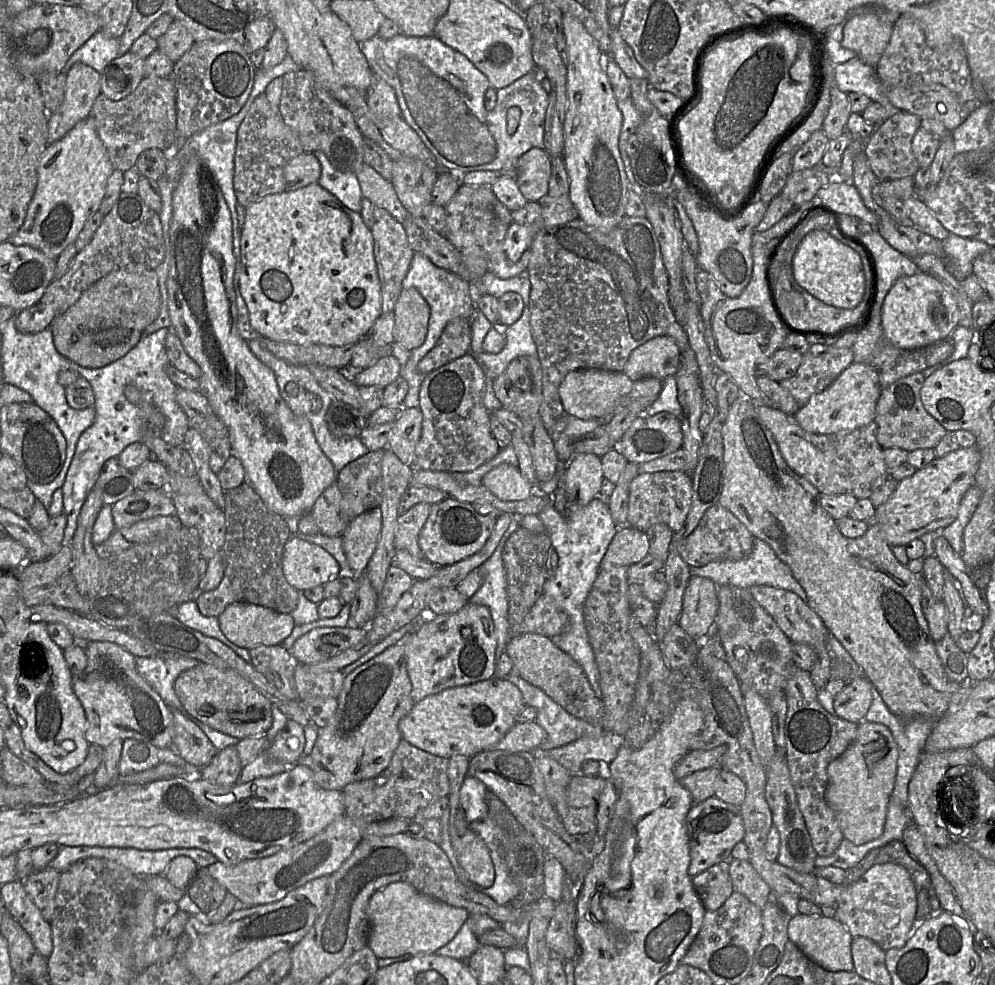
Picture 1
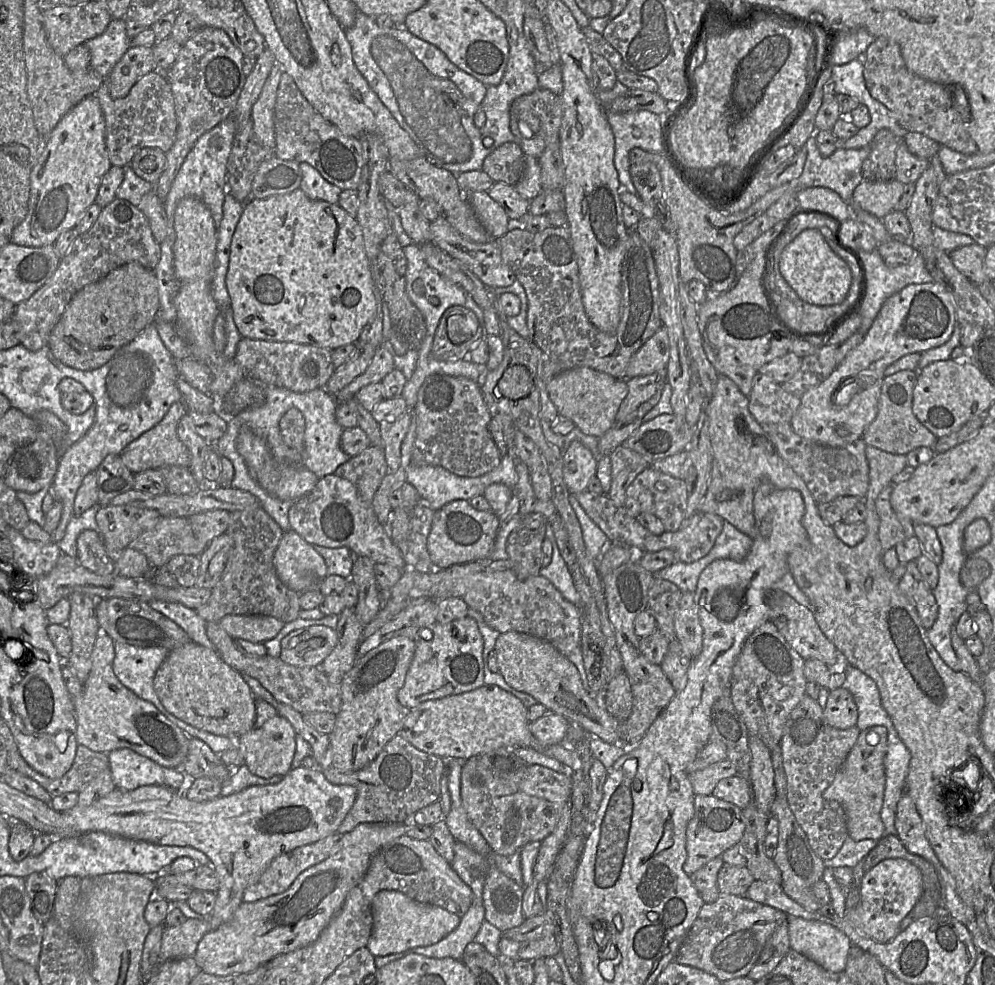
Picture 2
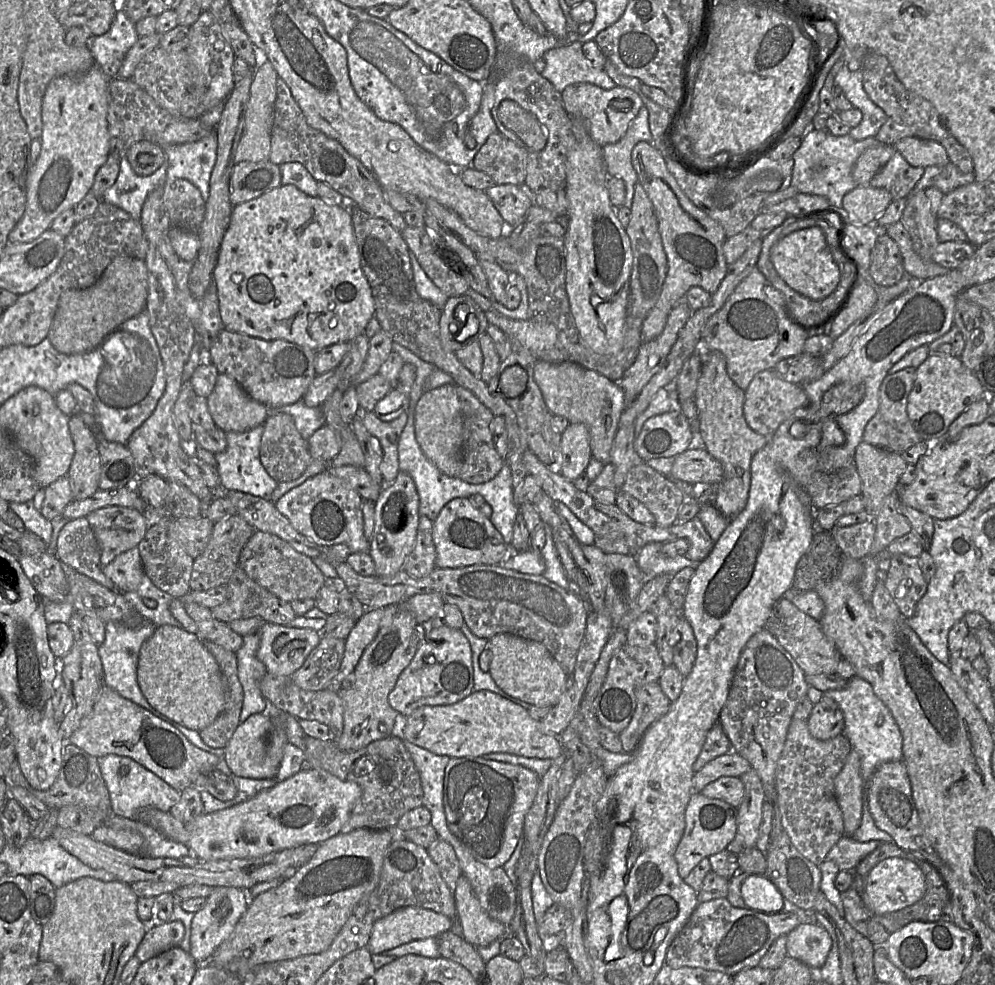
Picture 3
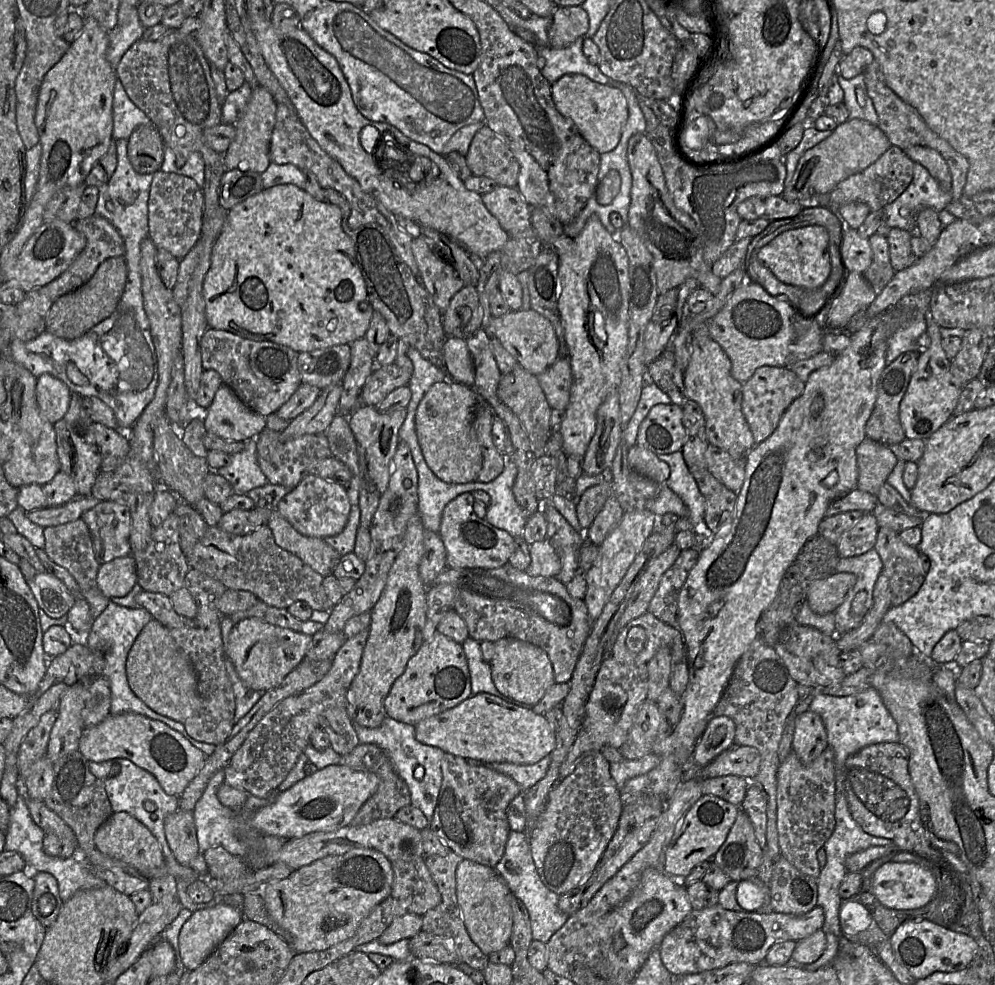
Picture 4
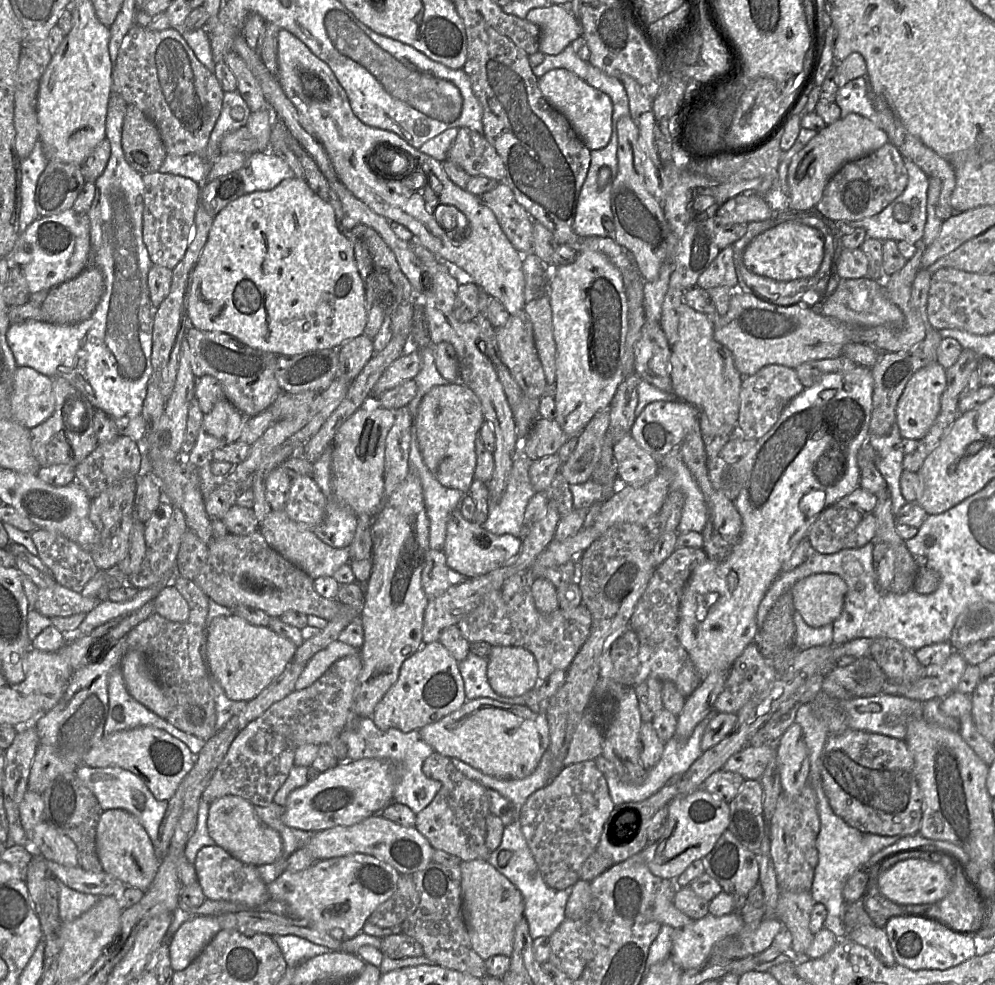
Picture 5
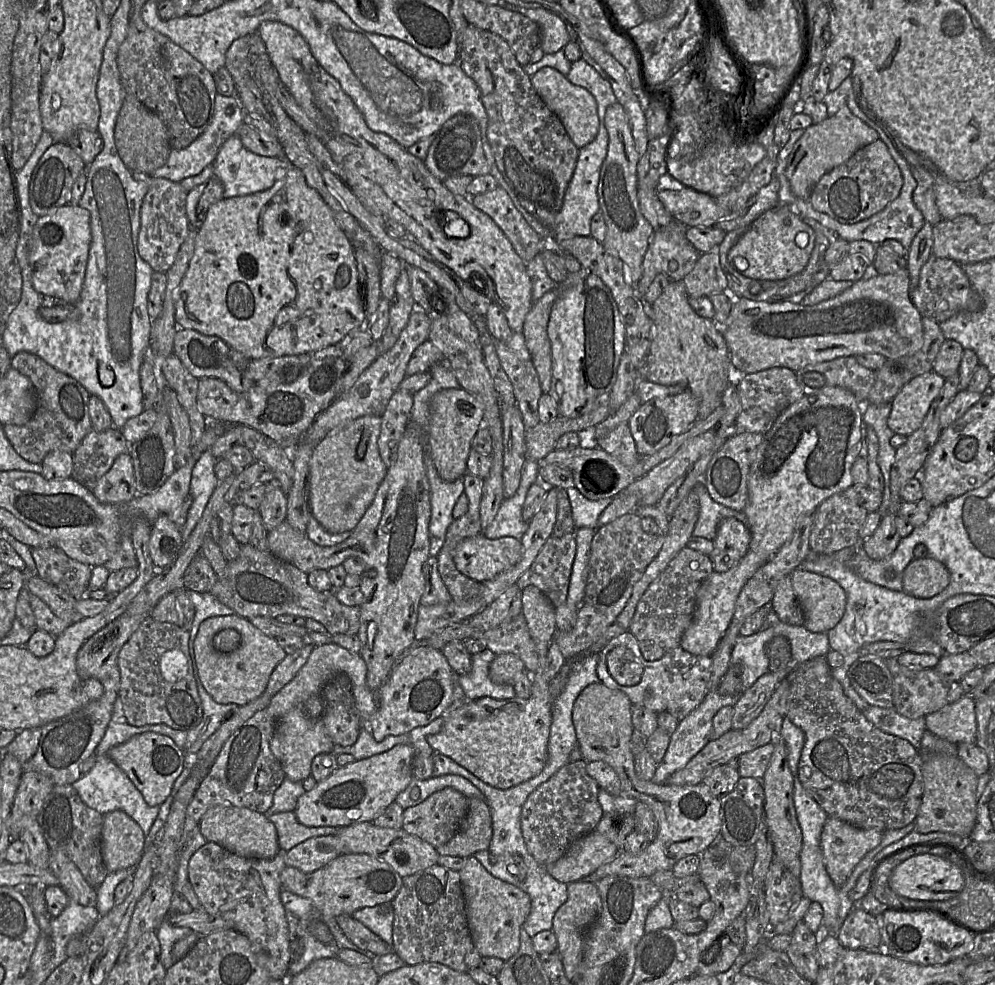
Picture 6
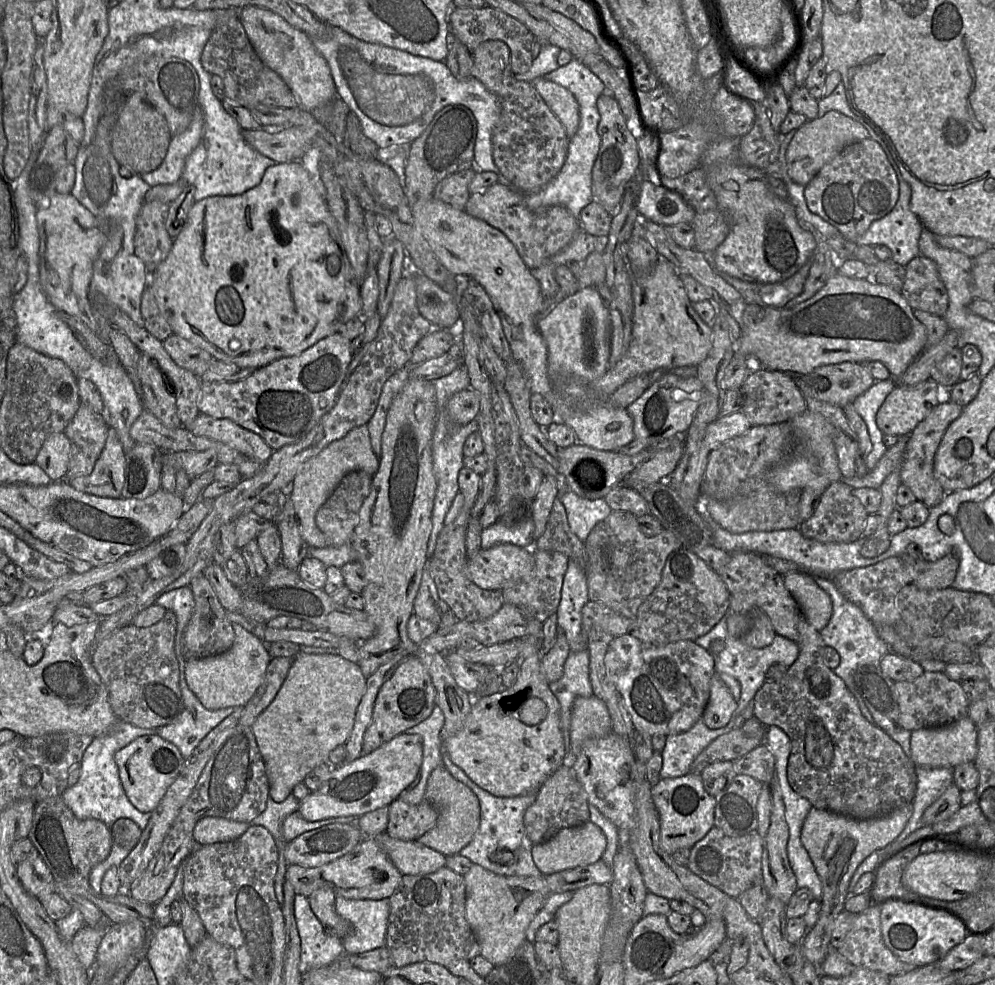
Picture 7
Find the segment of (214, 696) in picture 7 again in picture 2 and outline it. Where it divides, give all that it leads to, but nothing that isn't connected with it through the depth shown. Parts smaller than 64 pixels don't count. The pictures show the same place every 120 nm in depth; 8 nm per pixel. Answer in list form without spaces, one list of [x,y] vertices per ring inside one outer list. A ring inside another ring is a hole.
[[[328,626],[297,629],[281,640],[279,658],[292,666],[315,667],[332,652],[337,642],[336,630]]]

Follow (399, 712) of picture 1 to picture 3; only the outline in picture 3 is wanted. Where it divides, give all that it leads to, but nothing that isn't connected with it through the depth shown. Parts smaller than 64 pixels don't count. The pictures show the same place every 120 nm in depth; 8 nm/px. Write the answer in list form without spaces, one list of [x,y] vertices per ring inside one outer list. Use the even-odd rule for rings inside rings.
[[[406,609],[398,610],[394,616],[387,616],[382,621],[375,639],[364,650],[354,672],[346,678],[338,694],[344,703],[344,726],[342,734],[335,740],[338,747],[345,751],[356,751],[364,748],[373,741],[392,735],[393,729],[404,718],[394,710],[388,702],[388,695],[394,688],[402,671],[409,665],[421,643],[421,625],[417,624],[414,616]]]

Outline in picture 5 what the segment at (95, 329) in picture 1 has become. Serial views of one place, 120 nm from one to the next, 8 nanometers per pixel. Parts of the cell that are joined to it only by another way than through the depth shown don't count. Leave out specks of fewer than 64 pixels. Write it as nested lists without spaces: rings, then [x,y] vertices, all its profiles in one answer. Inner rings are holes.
[[[89,264],[78,276],[51,288],[41,304],[45,321],[70,325],[90,317],[104,291],[100,269]]]

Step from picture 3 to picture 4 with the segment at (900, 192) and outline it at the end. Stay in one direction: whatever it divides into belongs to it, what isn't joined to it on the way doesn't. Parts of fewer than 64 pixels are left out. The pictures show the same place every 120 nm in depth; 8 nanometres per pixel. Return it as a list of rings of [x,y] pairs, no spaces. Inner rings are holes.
[[[891,145],[866,169],[839,182],[828,194],[828,207],[838,213],[839,208],[845,204],[862,202],[867,204],[871,211],[882,210],[907,189],[913,179],[913,165],[914,162],[902,149]]]

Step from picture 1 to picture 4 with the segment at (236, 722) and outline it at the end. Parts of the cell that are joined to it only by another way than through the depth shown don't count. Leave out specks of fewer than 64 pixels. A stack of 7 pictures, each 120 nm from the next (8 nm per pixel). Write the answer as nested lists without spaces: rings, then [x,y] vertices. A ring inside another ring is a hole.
[[[152,619],[135,639],[126,661],[128,684],[134,694],[156,713],[184,723],[201,708],[197,689],[197,675],[188,655],[177,645],[169,629]]]

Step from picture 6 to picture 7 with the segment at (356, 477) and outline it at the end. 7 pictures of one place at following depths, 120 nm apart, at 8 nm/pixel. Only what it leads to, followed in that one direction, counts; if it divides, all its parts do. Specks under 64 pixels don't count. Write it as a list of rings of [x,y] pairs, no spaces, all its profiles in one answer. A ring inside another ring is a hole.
[[[367,425],[352,429],[345,437],[332,442],[302,465],[287,490],[287,497],[293,503],[301,537],[309,546],[317,548],[329,546],[329,540],[316,525],[315,516],[340,480],[353,471],[364,471],[373,476],[378,468],[379,457],[371,448]]]

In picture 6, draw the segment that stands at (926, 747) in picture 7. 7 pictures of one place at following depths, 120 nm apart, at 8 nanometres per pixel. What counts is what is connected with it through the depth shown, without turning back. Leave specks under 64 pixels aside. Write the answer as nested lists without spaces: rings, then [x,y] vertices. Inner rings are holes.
[[[964,694],[956,702],[928,714],[926,730],[953,744],[976,743],[977,721],[975,703],[971,695]]]

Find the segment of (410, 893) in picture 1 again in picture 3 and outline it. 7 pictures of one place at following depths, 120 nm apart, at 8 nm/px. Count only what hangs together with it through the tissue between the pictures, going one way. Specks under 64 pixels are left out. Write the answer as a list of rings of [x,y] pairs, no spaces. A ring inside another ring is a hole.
[[[404,907],[375,922],[367,949],[371,955],[379,955],[412,941],[436,938],[452,926],[453,919],[446,915]]]

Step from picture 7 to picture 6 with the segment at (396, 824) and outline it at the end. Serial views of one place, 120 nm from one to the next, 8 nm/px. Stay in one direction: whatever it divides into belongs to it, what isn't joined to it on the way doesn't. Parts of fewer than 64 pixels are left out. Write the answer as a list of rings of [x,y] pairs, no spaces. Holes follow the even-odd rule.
[[[445,788],[431,794],[421,803],[404,809],[402,828],[407,833],[417,836],[433,847],[447,843],[459,830],[468,810],[468,800],[463,793]]]

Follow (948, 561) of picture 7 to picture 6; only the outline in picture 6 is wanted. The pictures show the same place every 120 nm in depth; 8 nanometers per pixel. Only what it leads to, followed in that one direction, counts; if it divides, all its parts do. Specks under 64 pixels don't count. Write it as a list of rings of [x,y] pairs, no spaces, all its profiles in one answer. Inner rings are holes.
[[[932,558],[914,559],[903,572],[903,591],[916,598],[932,598],[950,582],[946,566]]]

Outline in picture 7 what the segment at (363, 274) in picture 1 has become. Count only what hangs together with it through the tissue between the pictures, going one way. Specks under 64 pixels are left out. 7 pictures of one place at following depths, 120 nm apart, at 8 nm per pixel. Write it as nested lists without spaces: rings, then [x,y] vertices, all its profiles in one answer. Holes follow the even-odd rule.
[[[301,161],[276,163],[268,167],[261,182],[254,188],[238,195],[211,196],[196,201],[190,208],[186,221],[173,239],[167,257],[150,273],[151,286],[156,302],[169,323],[172,334],[184,338],[195,346],[207,351],[216,360],[234,363],[239,367],[259,369],[284,357],[299,355],[319,340],[330,336],[349,320],[362,312],[360,283],[346,254],[337,222]]]

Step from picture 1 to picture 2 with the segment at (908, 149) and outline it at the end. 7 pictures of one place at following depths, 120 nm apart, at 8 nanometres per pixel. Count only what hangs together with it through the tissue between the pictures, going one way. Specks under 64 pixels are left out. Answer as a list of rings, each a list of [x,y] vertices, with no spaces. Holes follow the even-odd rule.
[[[882,129],[873,138],[871,151],[862,164],[864,180],[891,180],[895,178],[896,150],[902,142],[891,131]]]

